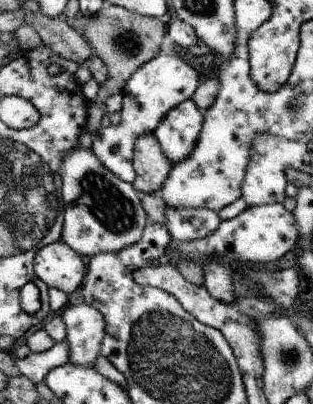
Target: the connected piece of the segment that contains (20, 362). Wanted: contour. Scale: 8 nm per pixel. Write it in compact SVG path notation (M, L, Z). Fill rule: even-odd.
M65 339L44 351L43 353L30 353L28 356L18 359L16 365L18 370L34 387L43 381L45 377L56 367L69 363L69 344Z

